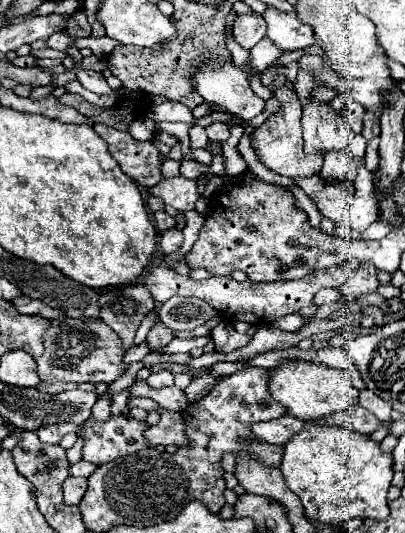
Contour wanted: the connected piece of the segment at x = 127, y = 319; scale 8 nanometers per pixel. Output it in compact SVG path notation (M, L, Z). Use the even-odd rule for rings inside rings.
M132 284L132 288L106 288L100 296L100 306L102 306L100 318L108 326L114 328L114 332L122 340L122 348L128 350L134 344L134 336L136 336L136 330L138 330L140 322L154 308L154 300L152 300L152 294L142 284Z

